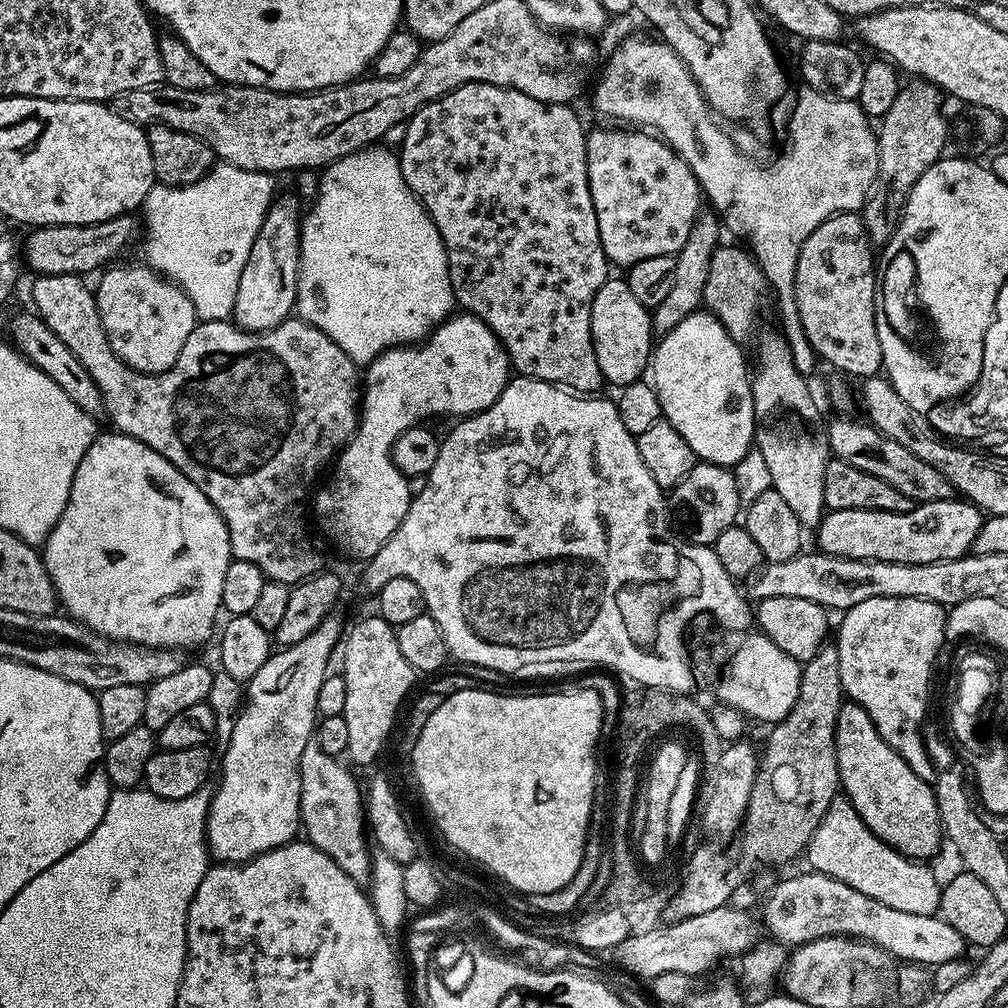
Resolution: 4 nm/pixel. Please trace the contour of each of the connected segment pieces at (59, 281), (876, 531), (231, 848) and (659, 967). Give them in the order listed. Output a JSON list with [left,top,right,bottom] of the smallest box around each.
[[31,274,362,586],[815,498,985,564],[204,614,346,864],[619,907,754,978]]

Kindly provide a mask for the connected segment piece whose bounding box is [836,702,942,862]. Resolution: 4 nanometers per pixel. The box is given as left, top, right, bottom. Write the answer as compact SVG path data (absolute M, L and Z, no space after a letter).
M845 702L840 705L836 719L836 765L840 771L840 787L843 795L853 804L854 810L861 816L862 822L882 842L889 844L894 850L907 856L912 861L928 862L942 844L939 806L933 785L927 780L918 778L906 762L902 762L902 754L898 754L878 734L870 714L862 710L862 706Z

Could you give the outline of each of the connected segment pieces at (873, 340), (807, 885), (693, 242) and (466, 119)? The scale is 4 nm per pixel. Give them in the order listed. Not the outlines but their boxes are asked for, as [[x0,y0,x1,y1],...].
[[796,212,884,378],[764,870,966,966],[651,210,722,337],[398,84,610,394]]

